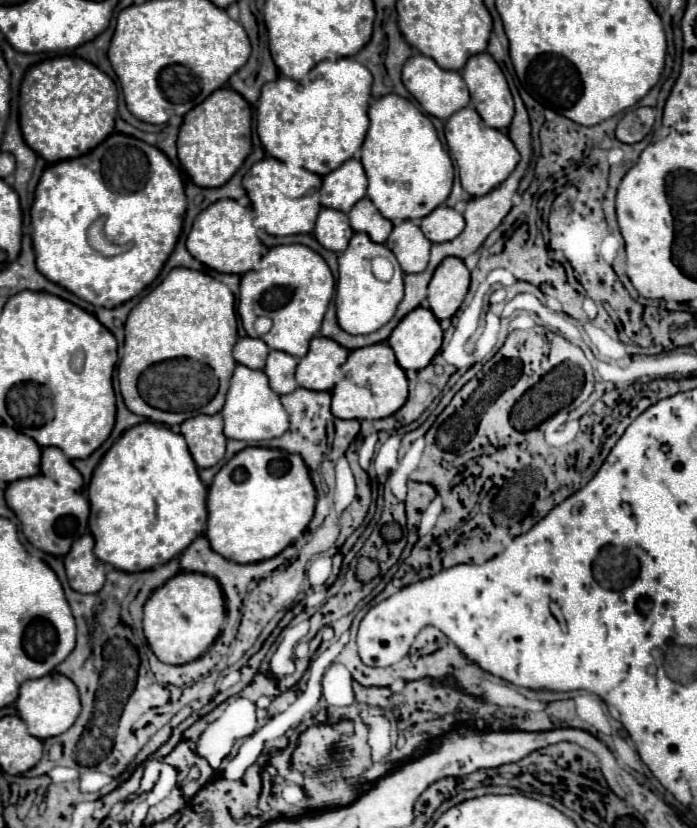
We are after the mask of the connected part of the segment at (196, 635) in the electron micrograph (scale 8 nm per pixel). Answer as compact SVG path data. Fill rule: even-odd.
M177 573L163 587L153 591L143 607L143 633L159 661L185 665L199 659L217 639L225 621L225 599L219 583L201 573Z

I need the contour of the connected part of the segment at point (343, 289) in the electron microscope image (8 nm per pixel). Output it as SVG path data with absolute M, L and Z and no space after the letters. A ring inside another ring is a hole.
M355 233L349 241L349 247L343 253L339 253L339 279L337 279L337 295L335 295L339 327L351 335L373 333L381 329L395 315L401 297L403 297L403 271L395 255L385 245L373 243L369 235ZM379 255L387 257L395 265L395 275L389 283L377 281L371 273L371 259Z

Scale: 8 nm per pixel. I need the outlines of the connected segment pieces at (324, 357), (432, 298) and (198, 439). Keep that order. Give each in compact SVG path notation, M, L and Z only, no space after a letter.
M321 335L311 339L309 353L299 359L295 379L301 387L311 391L331 391L343 375L339 367L345 363L349 351L333 339Z
M443 259L429 283L429 307L443 321L451 319L461 307L469 289L469 271L461 259Z
M197 415L181 423L181 435L187 441L187 447L193 455L193 461L199 469L217 465L225 455L225 435L223 419L217 415Z

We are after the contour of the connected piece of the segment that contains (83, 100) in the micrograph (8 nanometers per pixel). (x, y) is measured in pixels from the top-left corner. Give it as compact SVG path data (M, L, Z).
M53 57L33 65L21 83L19 123L25 143L49 163L75 159L103 143L115 129L117 87L109 75L79 57Z

